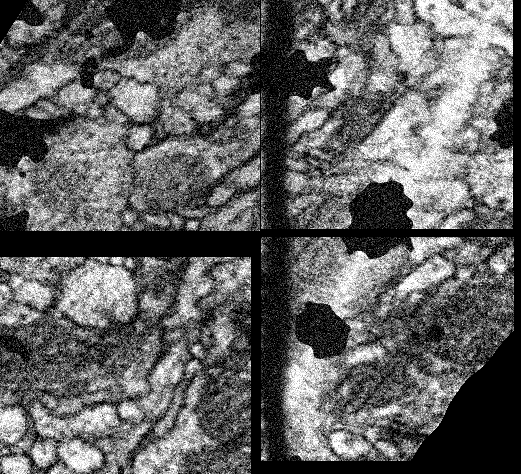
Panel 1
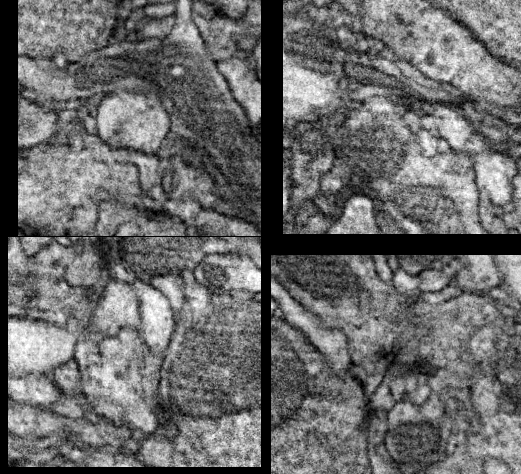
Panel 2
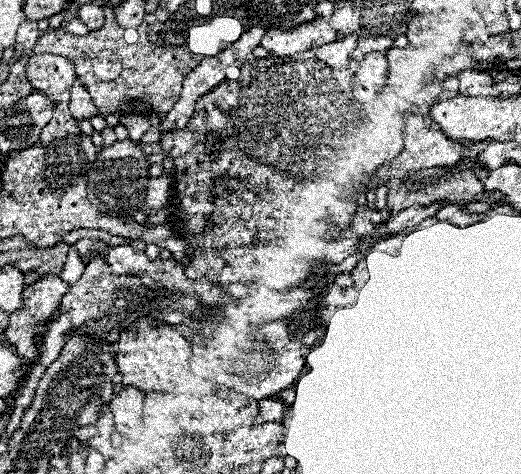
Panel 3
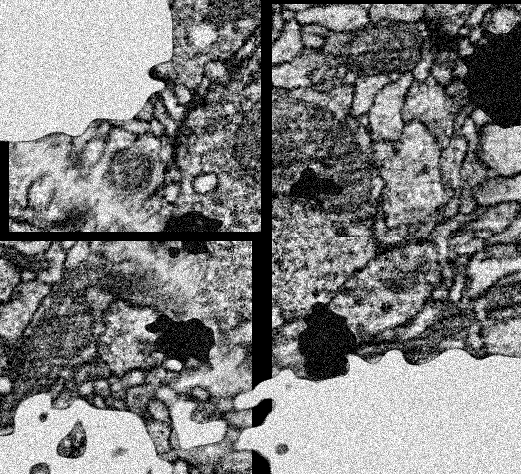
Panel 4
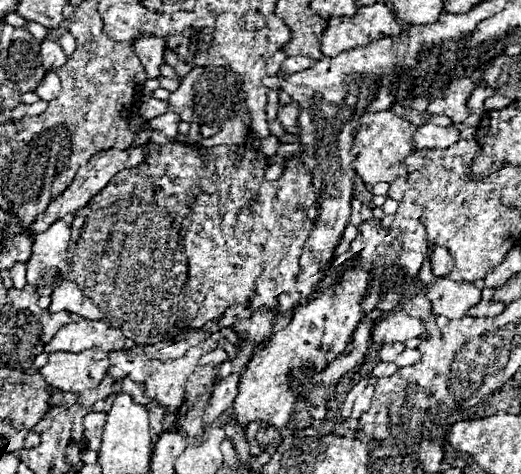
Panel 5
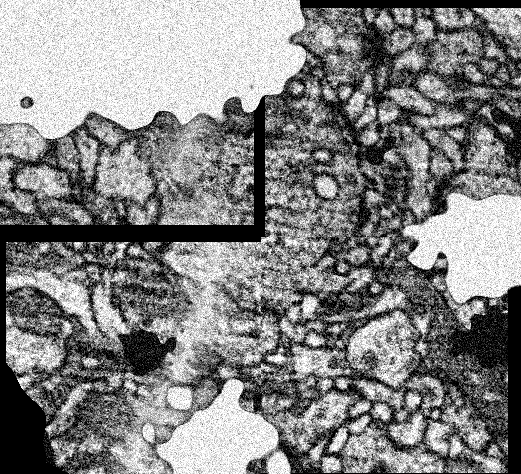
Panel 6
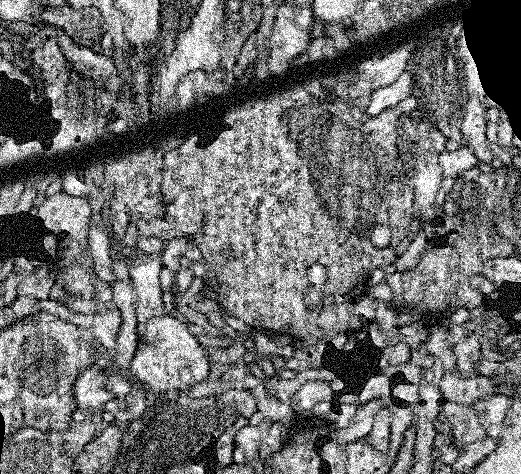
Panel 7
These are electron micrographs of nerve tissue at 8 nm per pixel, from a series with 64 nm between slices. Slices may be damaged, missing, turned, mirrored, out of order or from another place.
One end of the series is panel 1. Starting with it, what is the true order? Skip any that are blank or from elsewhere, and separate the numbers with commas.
1, 3, 5, 2, 4, 6, 7

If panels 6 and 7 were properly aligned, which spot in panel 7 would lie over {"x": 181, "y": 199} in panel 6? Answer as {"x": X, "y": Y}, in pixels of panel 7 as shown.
{"x": 277, "y": 109}

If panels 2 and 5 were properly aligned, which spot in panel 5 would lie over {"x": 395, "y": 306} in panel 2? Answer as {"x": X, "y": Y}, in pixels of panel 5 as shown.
{"x": 75, "y": 100}

